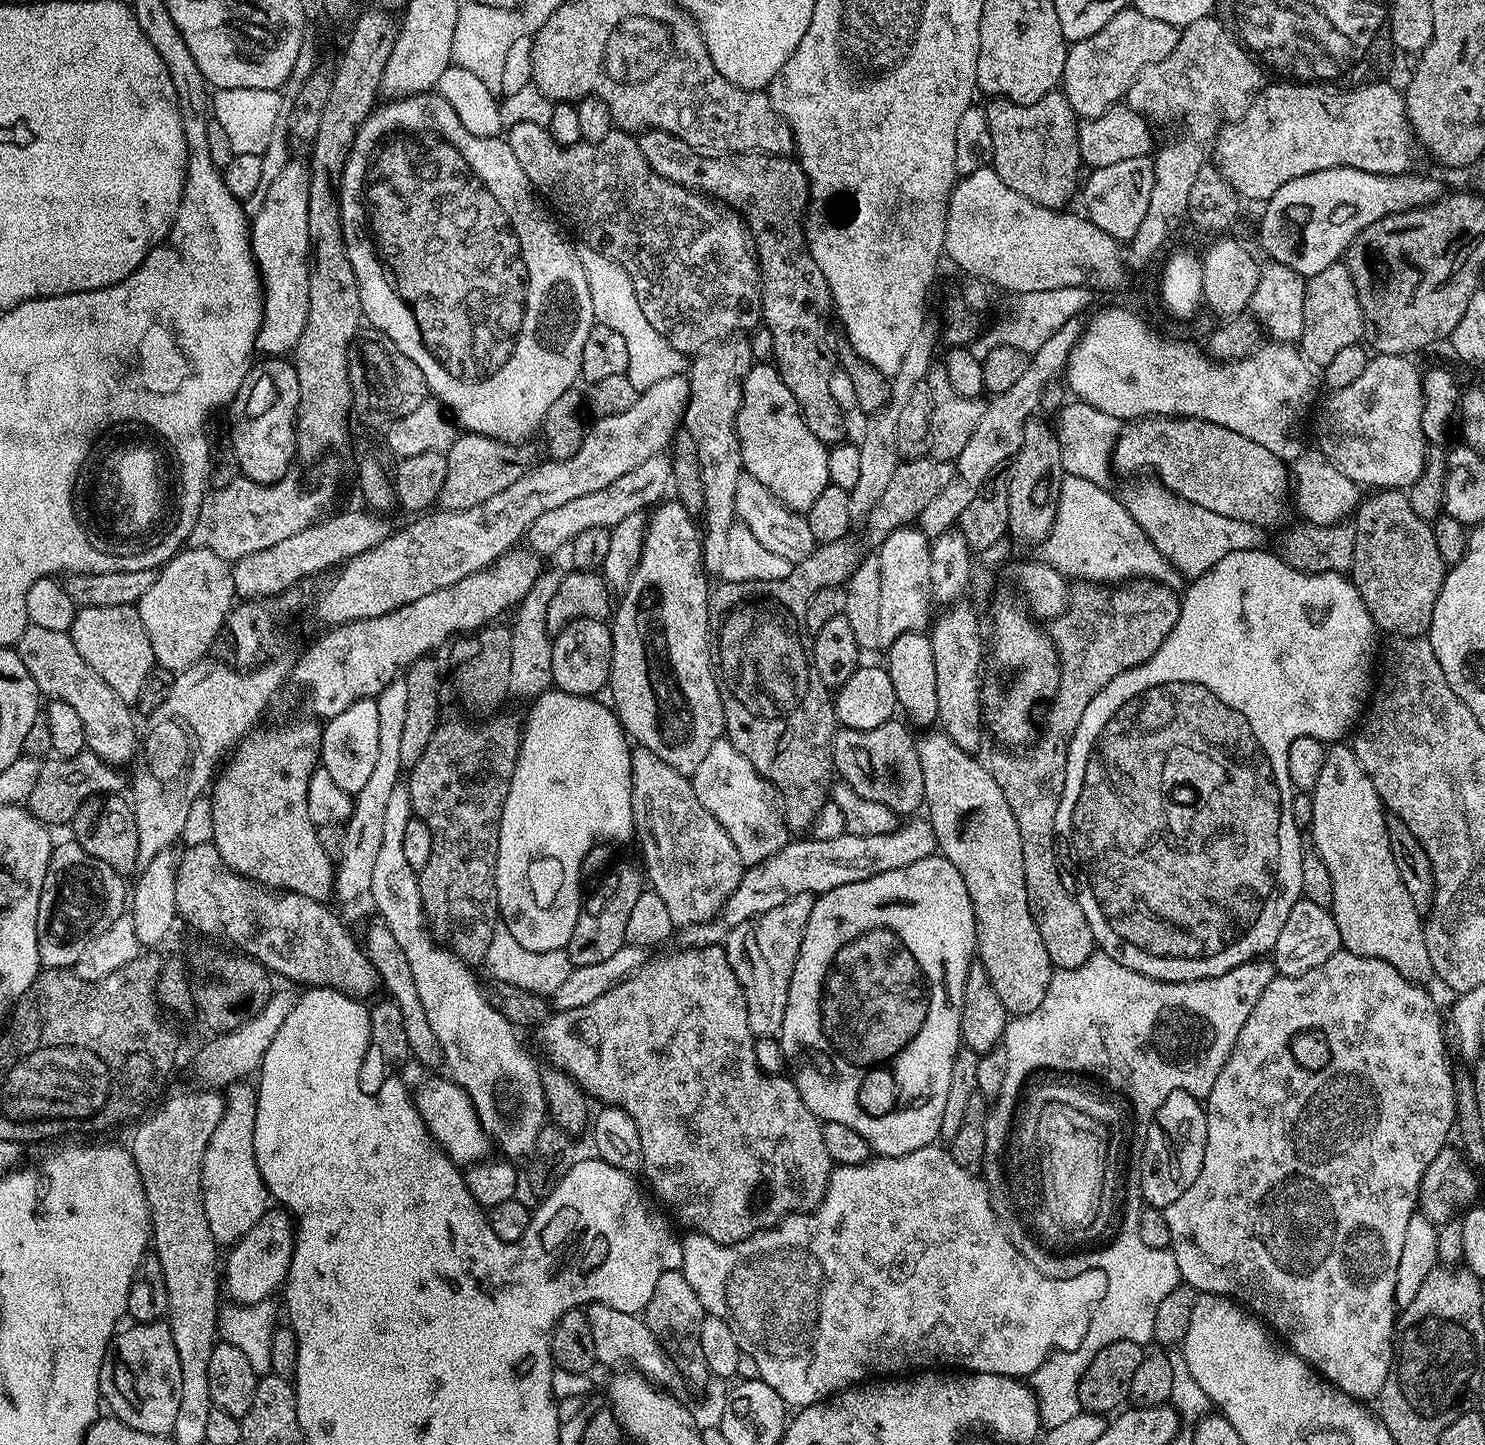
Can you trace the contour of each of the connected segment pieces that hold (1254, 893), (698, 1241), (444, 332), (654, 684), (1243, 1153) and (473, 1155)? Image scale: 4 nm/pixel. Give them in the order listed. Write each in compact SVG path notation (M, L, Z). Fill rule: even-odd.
M1255 548L1254 550L1238 550L1234 554L1226 554L1226 558L1222 558L1222 562L1215 564L1209 572L1202 574L1197 580L1191 581L1183 589L1180 617L1174 630L1170 630L1166 642L1162 642L1160 649L1149 660L1142 662L1137 668L1131 668L1118 674L1118 678L1114 678L1103 690L1094 694L1094 698L1090 702L1090 706L1086 706L1086 714L1082 714L1082 722L1078 722L1078 726L1074 730L1074 738L1070 742L1070 750L1066 758L1066 786L1062 790L1062 798L1056 815L1056 834L1063 851L1064 848L1068 851L1068 864L1072 867L1073 878L1076 879L1076 888L1074 884L1076 901L1078 906L1082 906L1082 914L1086 914L1086 922L1090 922L1090 930L1094 934L1099 951L1114 958L1114 962L1118 962L1130 970L1138 970L1138 974L1146 974L1155 980L1201 980L1211 976L1221 976L1238 966L1263 957L1275 949L1278 934L1282 934L1282 926L1286 926L1286 918L1290 918L1290 910L1302 898L1302 854L1305 849L1300 845L1302 832L1301 829L1294 826L1294 814L1292 813L1294 789L1290 782L1290 774L1286 770L1286 754L1290 750L1290 742L1294 742L1294 738L1306 738L1307 736L1325 742L1343 741L1357 727L1374 688L1372 659L1375 656L1377 659L1378 656L1378 648L1376 652L1378 629L1376 623L1370 618L1370 610L1366 610L1366 602L1362 602L1362 594L1358 594L1351 579L1338 572L1299 572L1296 568L1291 568L1285 560L1280 559L1275 551L1268 551Z
M927 1144L922 1150L914 1150L905 1156L876 1156L872 1160L833 1167L820 1205L811 1212L785 1216L776 1227L758 1231L749 1240L719 1244L709 1236L693 1231L687 1233L688 1237L683 1237L679 1271L684 1273L686 1282L690 1282L690 1290L698 1294L698 1302L702 1302L707 1315L722 1318L722 1322L734 1330L741 1352L755 1359L760 1379L765 1380L784 1399L785 1405L792 1407L793 1404L796 1410L809 1408L811 1404L819 1404L821 1400L827 1400L829 1396L835 1396L837 1392L869 1378L884 1378L909 1370L936 1370L941 1366L948 1370L1028 1378L1066 1340L1078 1341L1078 1324L1093 1320L1096 1303L1104 1296L1103 1276L1100 1273L1081 1274L1078 1278L1051 1280L1039 1272L1010 1239L997 1209L993 1207L985 1181L972 1173L975 1171L954 1162L947 1147L940 1147L944 1146Z
M435 91L392 98L384 103L369 114L366 122L362 122L346 158L340 187L342 234L350 266L354 266L354 274L358 278L363 319L367 323L369 320L372 323L369 325L375 331L386 334L386 338L390 338L390 342L394 342L394 346L398 346L398 350L402 350L402 354L406 354L406 358L410 358L410 362L422 370L422 378L426 378L429 393L440 401L451 419L464 432L523 445L523 440L541 431L546 410L550 410L557 398L566 394L566 390L570 390L581 379L582 346L586 346L586 338L597 324L594 302L590 302L586 270L582 270L577 245L572 245L564 237L563 230L556 225L557 217L545 207L541 197L534 191L518 158L514 158L514 153L510 151L507 139L470 134L470 130L462 126L462 118L454 114L454 106L450 106L450 102L446 102L446 98Z
M665 499L651 509L640 561L631 569L623 589L624 597L617 608L615 605L610 620L612 669L607 691L612 692L611 707L625 733L639 747L650 750L650 754L658 754L666 766L674 766L674 770L685 774L696 772L698 762L706 758L710 746L714 746L714 742L725 735L722 698L718 694L714 652L710 647L710 583L707 579L709 577L702 563L702 536L697 521L680 505L679 500Z
M1343 950L1301 976L1277 974L1258 998L1250 1018L1246 1018L1226 1066L1222 1066L1218 1078L1214 1078L1214 1086L1206 1097L1208 1129L1202 1170L1198 1178L1194 1178L1194 1186L1190 1186L1178 1202L1163 1209L1172 1235L1170 1251L1176 1256L1183 1283L1195 1288L1197 1293L1213 1292L1247 1308L1273 1333L1279 1334L1283 1343L1315 1368L1323 1379L1339 1392L1361 1402L1368 1402L1371 1396L1372 1399L1379 1397L1388 1369L1392 1367L1398 1319L1396 1267L1402 1242L1406 1240L1406 1226L1410 1226L1410 1218L1417 1211L1426 1166L1430 1166L1449 1143L1448 1135L1453 1135L1456 1123L1454 1068L1444 1057L1446 1028L1440 1025L1440 1012L1426 989L1402 978L1388 962Z
M451 1078L443 1079L432 1080L420 1093L415 1093L416 1109L428 1132L457 1166L477 1163L489 1155L488 1133L480 1125L470 1097Z

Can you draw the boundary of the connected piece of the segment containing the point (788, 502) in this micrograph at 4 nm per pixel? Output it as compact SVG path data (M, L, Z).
M753 363L742 386L741 408L736 420L743 471L758 478L758 482L762 482L762 486L766 486L766 490L785 507L807 513L828 485L828 448L810 434L800 404L794 394L790 394L790 386L782 382L782 374L775 363Z

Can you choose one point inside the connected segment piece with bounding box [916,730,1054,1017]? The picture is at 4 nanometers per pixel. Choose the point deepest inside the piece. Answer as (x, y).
(974, 828)

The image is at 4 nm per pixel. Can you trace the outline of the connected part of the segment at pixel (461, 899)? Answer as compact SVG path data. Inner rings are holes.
M497 711L481 719L484 720L481 724L471 724L468 720L441 719L422 758L418 758L418 762L406 776L413 817L426 822L432 843L430 858L418 874L428 931L432 933L437 944L447 948L469 966L483 965L490 950L490 938L494 938L494 930L500 920L496 889L498 830L502 806L506 802L518 758L522 731L521 717L504 711Z

